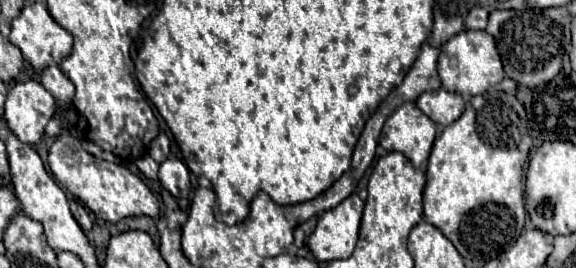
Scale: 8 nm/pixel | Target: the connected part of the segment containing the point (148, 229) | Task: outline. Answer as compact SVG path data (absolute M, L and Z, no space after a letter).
M129 217L129 219L123 219L117 223L119 229L141 229L145 233L149 233L155 241L155 245L159 243L159 233L157 233L157 227L155 227L155 221L151 217Z

